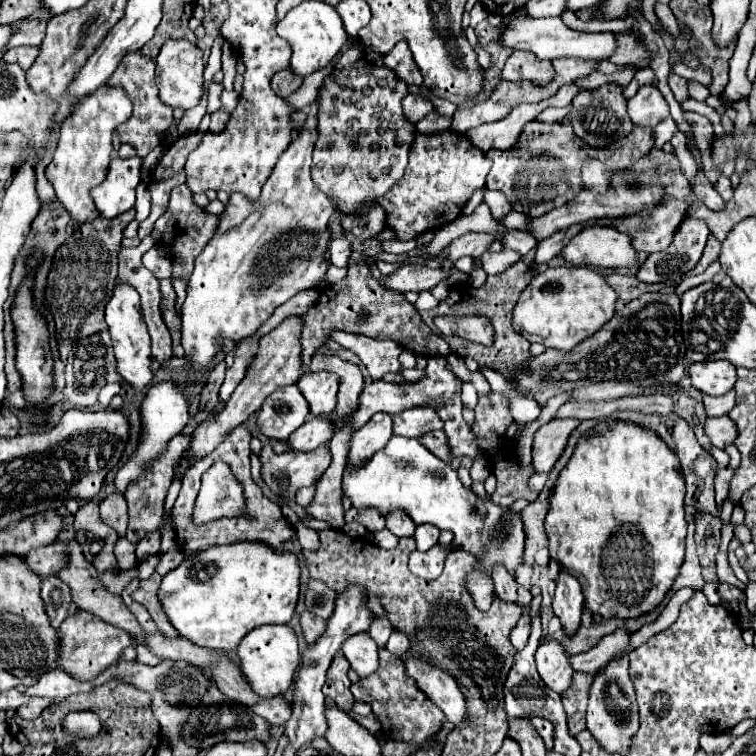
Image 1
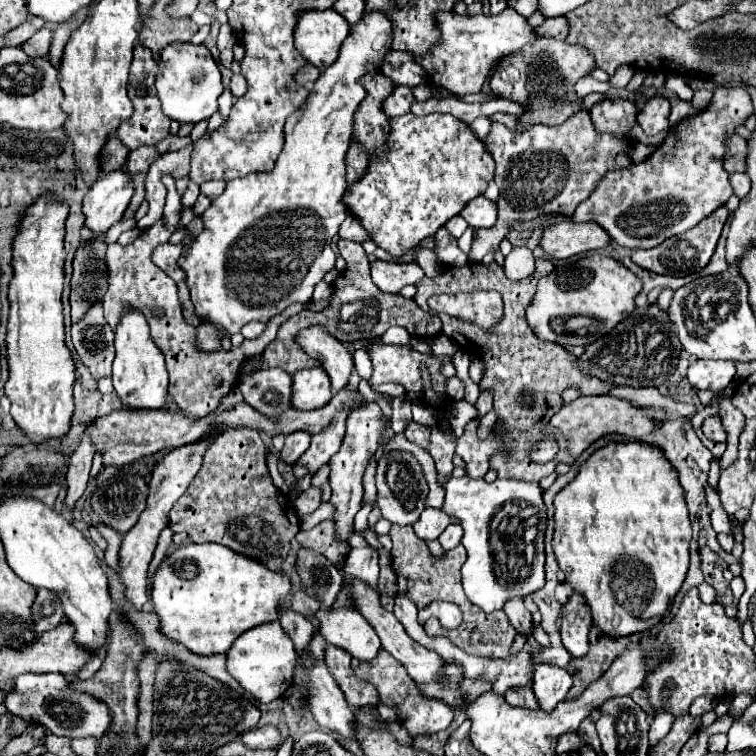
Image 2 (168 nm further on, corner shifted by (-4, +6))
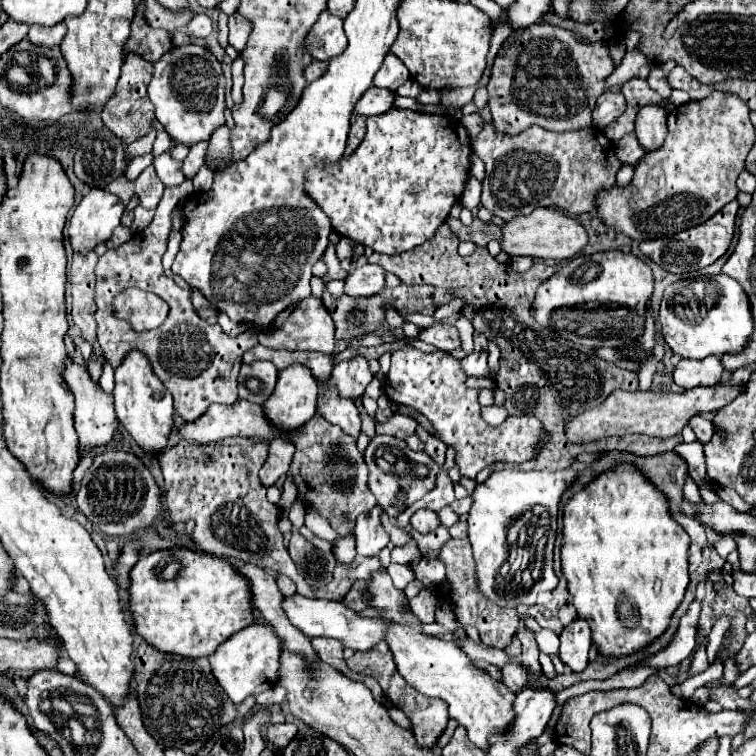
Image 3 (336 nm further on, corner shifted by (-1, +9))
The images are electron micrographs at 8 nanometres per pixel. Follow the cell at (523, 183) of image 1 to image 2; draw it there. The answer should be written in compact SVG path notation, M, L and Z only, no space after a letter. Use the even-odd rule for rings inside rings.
M578 111L558 127L532 125L520 135L501 123L494 123L484 145L494 157L494 181L500 189L500 201L496 201L498 223L496 229L490 231L500 229L504 233L508 229L504 225L528 221L542 213L572 215L574 209L590 197L608 171L630 165L630 157L626 153L628 141L596 133L588 111ZM568 171L570 175L566 175Z

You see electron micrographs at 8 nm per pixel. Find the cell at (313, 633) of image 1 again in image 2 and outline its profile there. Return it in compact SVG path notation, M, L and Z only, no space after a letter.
M298 591L298 593L292 595L292 609L294 609L296 613L302 613L308 621L314 621L312 615L318 613L320 605L318 605L318 601L314 601L310 595L306 595L306 591Z

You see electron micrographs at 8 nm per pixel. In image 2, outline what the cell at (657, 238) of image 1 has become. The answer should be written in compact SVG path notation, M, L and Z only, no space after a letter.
M744 87L734 89L716 89L710 105L700 111L698 115L680 121L676 127L670 127L670 133L666 141L642 163L632 163L626 169L610 171L596 191L578 205L572 217L564 217L566 221L594 221L600 227L608 231L612 241L616 241L620 247L628 249L650 249L660 245L664 239L680 235L688 229L692 229L698 221L708 217L712 211L722 207L726 199L732 195L732 187L728 181L728 173L722 169L722 157L726 153L726 147L722 143L724 135L732 135L736 125L742 125L744 119L752 115L752 99L750 93Z

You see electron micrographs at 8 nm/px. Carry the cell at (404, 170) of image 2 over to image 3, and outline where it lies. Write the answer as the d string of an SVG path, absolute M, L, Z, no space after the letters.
M391 108L387 114L367 118L365 138L363 138L363 142L359 144L359 148L353 154L343 156L339 162L319 162L319 164L311 166L311 170L305 174L305 190L307 190L307 196L313 198L317 202L317 206L329 216L335 232L339 232L341 236L351 238L351 240L355 240L355 242L359 242L363 246L369 246L375 252L397 254L397 252L411 250L411 248L419 246L421 242L427 242L429 238L433 238L435 230L447 220L451 206L461 198L461 192L465 188L465 180L467 180L467 174L469 174L469 166L471 166L469 156L471 156L471 140L467 136L465 126L459 120L455 120L453 116L449 116L449 114L425 114L425 112L415 112L415 110Z

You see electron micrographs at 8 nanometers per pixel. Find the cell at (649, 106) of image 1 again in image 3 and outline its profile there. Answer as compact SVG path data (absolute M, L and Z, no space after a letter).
M643 106L637 114L635 134L645 152L657 150L667 136L667 112L659 106Z

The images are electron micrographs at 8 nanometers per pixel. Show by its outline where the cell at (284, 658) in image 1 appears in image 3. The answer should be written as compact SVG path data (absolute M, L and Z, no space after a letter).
M251 624L241 632L233 634L227 642L223 642L211 656L211 672L219 686L223 686L225 694L235 702L243 702L249 696L257 696L277 684L281 644L271 624Z

